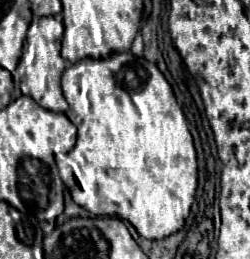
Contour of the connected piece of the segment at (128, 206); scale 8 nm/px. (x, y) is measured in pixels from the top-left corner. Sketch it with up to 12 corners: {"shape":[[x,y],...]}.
{"shape":[[131,52],[63,72],[73,200],[161,240],[197,158],[159,68]]}

